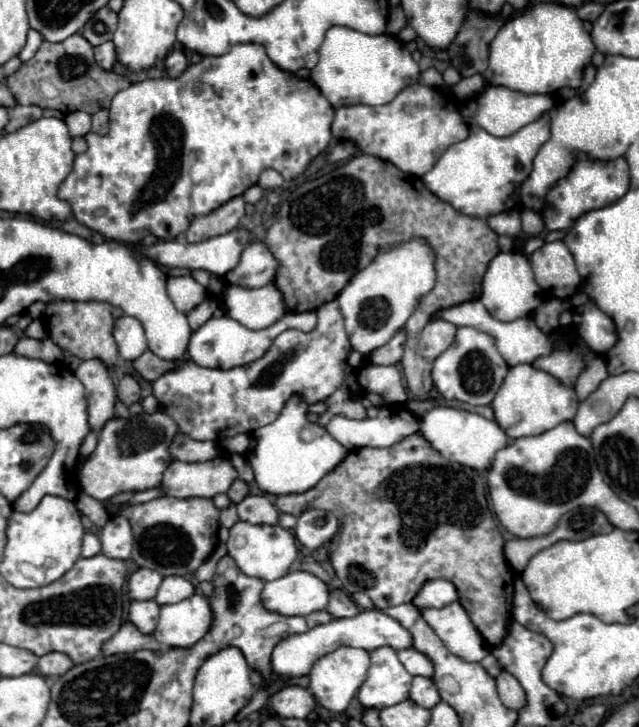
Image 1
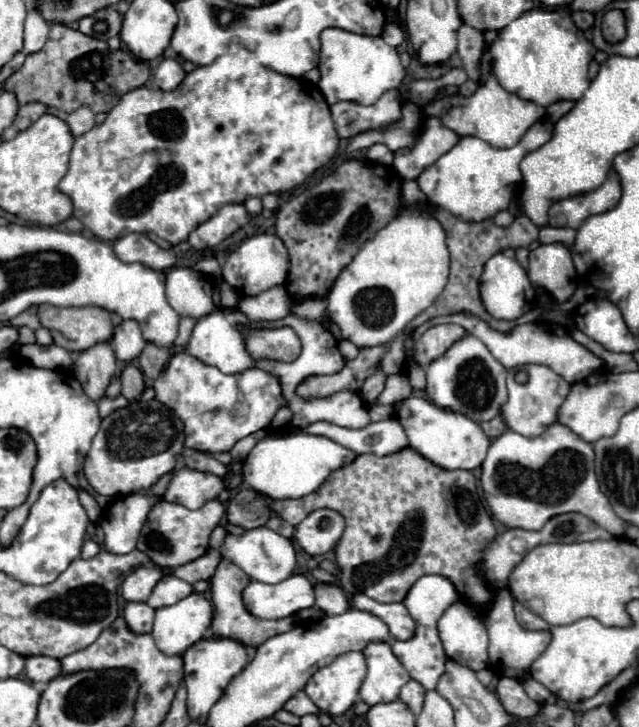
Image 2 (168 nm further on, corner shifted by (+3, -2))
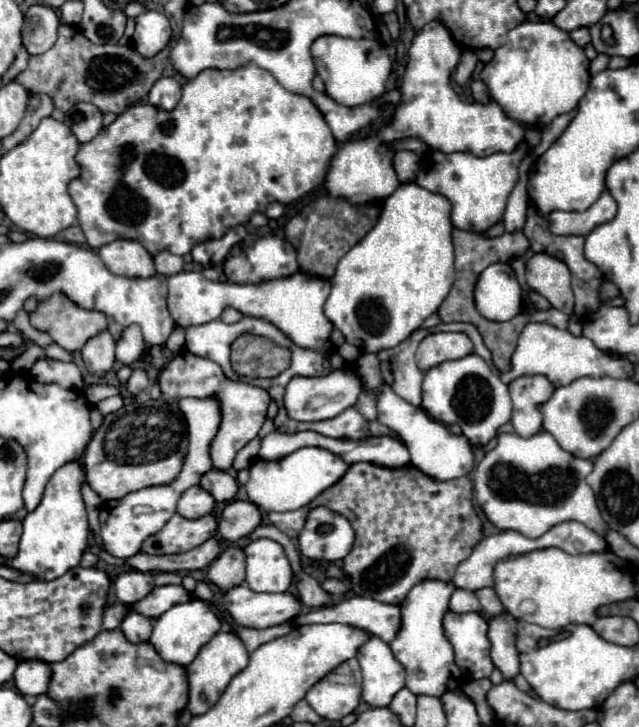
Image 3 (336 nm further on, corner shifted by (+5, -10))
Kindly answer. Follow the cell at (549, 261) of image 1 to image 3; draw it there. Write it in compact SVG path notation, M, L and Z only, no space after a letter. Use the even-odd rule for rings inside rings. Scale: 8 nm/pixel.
M545 252L533 254L527 260L527 284L545 296L553 308L573 314L571 274L563 260L557 260Z

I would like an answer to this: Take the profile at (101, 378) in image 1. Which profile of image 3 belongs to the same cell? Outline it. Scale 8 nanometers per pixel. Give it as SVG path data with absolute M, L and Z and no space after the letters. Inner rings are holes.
M105 330L103 334L97 334L95 338L91 338L87 342L87 346L83 346L81 354L83 354L83 362L85 362L87 372L101 378L115 364L115 340Z

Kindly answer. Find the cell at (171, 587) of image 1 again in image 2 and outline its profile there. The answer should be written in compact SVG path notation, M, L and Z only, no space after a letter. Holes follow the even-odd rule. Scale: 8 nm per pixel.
M165 574L157 586L153 588L153 594L149 596L147 604L153 606L155 610L157 608L163 608L163 606L171 606L183 598L187 598L189 594L193 592L193 586L173 574Z

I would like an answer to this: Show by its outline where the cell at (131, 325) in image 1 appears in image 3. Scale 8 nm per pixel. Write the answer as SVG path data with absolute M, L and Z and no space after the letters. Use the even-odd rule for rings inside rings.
M127 326L117 340L117 360L125 366L131 366L145 352L145 340L139 326Z

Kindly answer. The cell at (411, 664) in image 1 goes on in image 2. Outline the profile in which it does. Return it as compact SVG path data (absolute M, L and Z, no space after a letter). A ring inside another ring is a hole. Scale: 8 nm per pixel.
M437 574L421 576L411 586L409 594L403 600L403 604L407 606L411 618L415 620L415 634L409 640L395 640L395 644L391 648L393 648L393 654L399 658L399 662L407 668L409 676L413 680L417 680L425 690L435 690L437 680L445 672L447 656L445 656L439 632L437 632L437 620L457 600L459 600L459 594L457 594L457 590L453 590L453 582L449 582L449 578L437 576Z

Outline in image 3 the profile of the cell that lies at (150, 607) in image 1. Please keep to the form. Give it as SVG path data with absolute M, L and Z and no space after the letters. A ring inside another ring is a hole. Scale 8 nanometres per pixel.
M133 610L127 612L125 620L121 622L121 630L123 630L123 634L125 634L125 638L129 642L145 642L145 640L149 640L151 628L153 628L151 618L141 616L141 614L133 612Z

